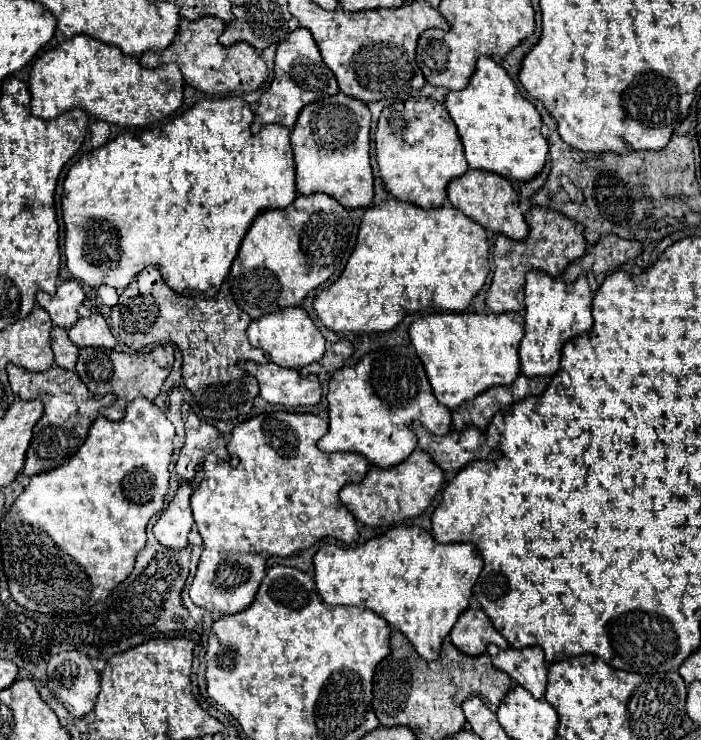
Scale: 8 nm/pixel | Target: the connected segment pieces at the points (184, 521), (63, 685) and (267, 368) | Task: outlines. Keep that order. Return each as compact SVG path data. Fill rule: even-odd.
M182 482L174 500L168 504L164 514L154 524L154 536L164 546L182 550L188 546L188 532L192 530L192 508L190 496L196 490L194 482Z
M60 652L48 660L48 690L64 704L70 716L84 716L94 708L100 676L84 652Z
M274 362L258 364L254 378L260 384L260 396L270 404L312 406L322 398L316 374L300 376L294 368L282 368Z

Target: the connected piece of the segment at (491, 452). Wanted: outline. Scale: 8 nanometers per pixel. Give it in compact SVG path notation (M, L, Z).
M414 422L412 428L418 438L418 448L428 452L444 472L456 474L470 462L496 460L500 456L498 450L486 444L484 432L474 426L466 426L462 432L450 430L446 436L430 434L420 422Z

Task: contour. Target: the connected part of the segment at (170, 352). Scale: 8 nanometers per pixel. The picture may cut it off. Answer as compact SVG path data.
M172 344L156 346L146 356L106 350L106 360L110 360L110 368L114 368L114 376L110 376L110 384L114 384L114 394L116 394L116 402L110 406L110 414L112 414L110 420L120 420L124 416L126 404L132 402L134 398L144 396L146 400L154 400L158 396L162 382L170 374L170 364L174 362L174 348L172 348Z

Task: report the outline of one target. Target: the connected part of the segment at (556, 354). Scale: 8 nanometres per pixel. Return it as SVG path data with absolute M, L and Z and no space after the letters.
M530 270L526 274L526 310L524 310L524 338L520 342L520 370L526 376L546 376L552 378L560 370L560 352L564 342L584 334L592 328L592 292L584 274L574 282L566 284L562 278L552 278L542 270Z

